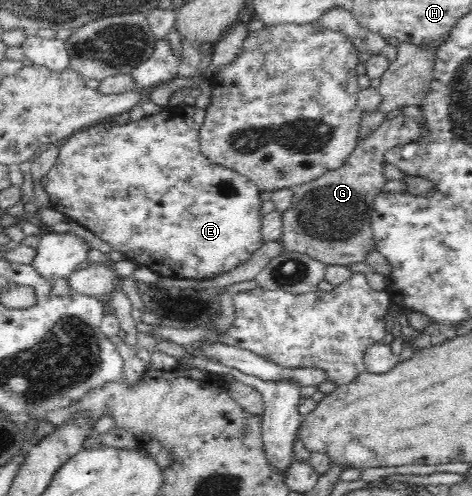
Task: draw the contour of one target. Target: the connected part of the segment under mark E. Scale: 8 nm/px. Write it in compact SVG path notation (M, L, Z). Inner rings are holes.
M180 104L176 106L167 105L161 108L160 112L153 115L146 115L139 120L131 120L123 125L111 126L108 121L99 122L92 127L87 127L81 131L74 132L68 139L60 143L59 154L56 163L51 170L42 178L41 183L50 197L50 206L62 212L69 220L73 220L99 236L101 240L112 246L113 251L125 254L126 259L130 259L137 265L149 267L162 277L186 278L189 280L208 280L224 272L229 272L242 262L249 260L249 257L265 242L261 238L262 216L260 208L259 189L245 176L225 168L223 165L211 162L199 149L200 130L206 116L206 109L195 105Z

